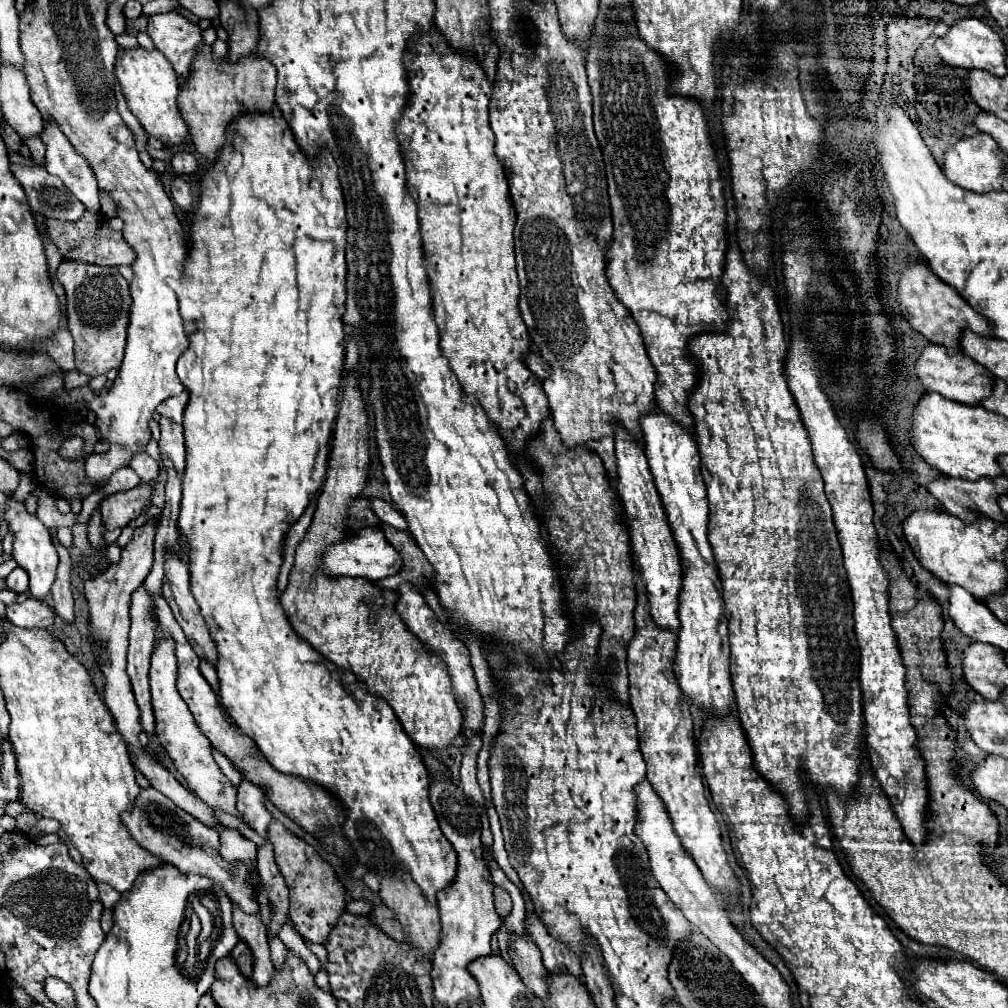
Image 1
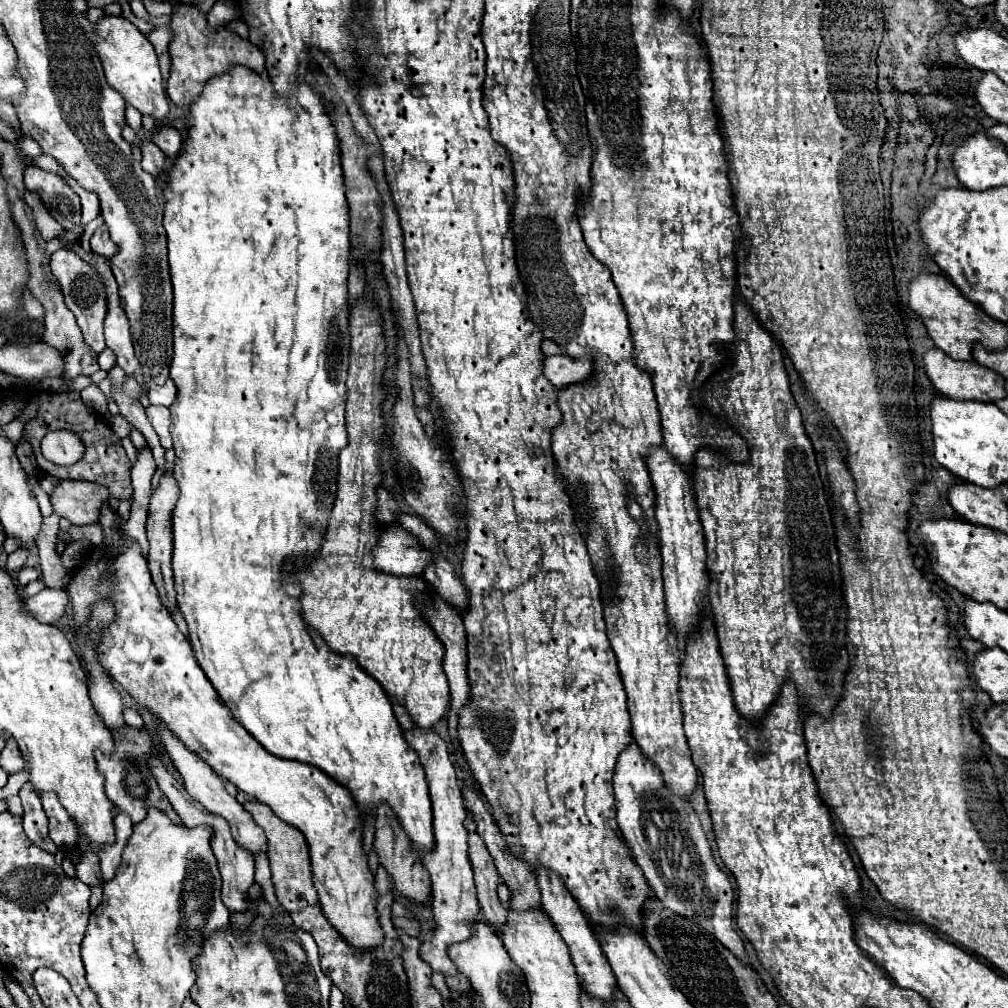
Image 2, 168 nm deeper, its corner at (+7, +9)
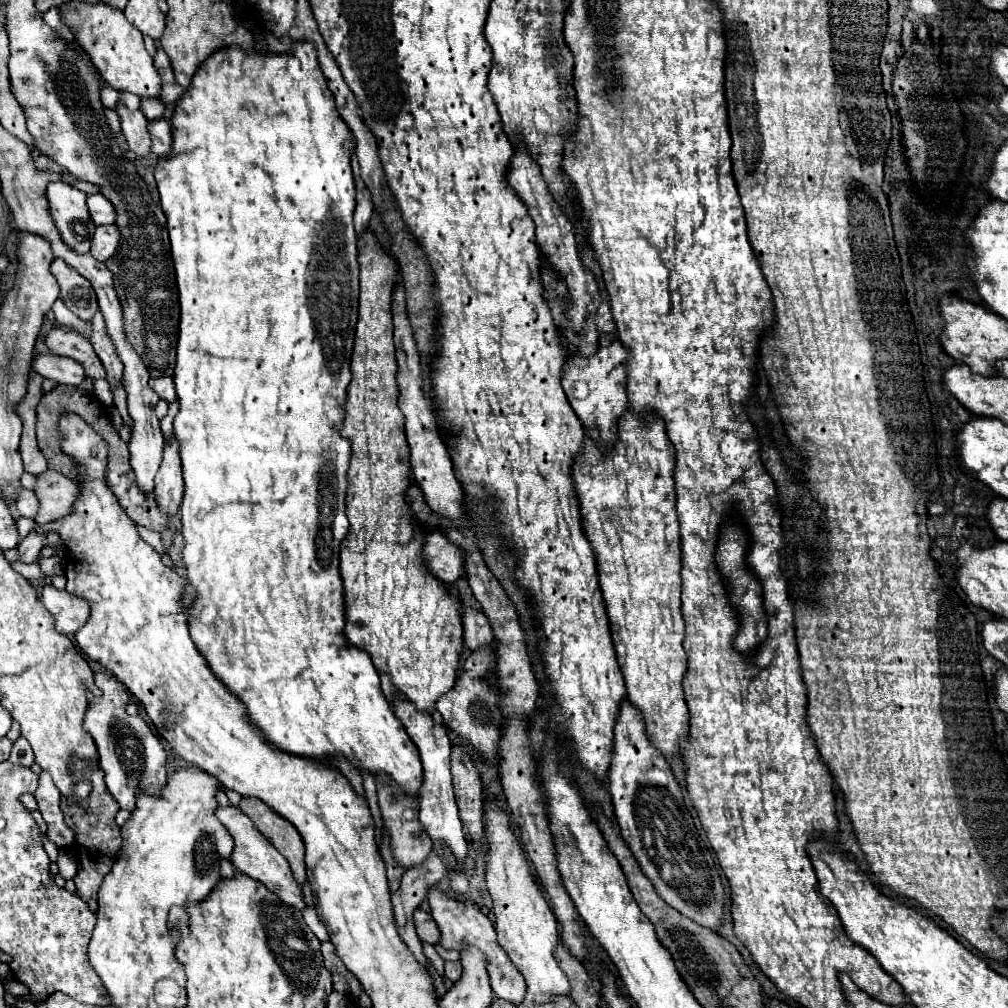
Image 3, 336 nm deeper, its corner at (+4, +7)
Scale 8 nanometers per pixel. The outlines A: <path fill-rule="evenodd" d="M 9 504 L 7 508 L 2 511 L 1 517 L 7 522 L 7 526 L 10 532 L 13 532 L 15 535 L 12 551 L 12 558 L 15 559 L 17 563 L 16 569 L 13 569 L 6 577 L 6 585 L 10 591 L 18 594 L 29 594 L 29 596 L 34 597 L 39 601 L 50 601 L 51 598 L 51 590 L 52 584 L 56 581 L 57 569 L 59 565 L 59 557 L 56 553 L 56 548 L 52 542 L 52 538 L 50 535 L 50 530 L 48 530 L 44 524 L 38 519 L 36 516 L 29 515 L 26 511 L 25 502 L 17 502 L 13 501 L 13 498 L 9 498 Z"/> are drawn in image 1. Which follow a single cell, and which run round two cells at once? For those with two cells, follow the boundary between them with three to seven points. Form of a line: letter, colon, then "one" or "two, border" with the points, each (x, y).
A: two, border (17, 567), (19, 566), (27, 574), (29, 593)

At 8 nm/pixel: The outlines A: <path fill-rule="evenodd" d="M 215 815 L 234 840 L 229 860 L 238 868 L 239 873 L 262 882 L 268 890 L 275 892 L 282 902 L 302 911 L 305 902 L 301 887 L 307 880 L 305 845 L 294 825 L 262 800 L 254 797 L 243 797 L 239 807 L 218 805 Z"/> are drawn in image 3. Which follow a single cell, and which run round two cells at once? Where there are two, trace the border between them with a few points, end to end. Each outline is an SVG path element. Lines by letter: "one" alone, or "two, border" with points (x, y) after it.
A: two, border (239, 806), (239, 809), (285, 859), (293, 878), (301, 886)

